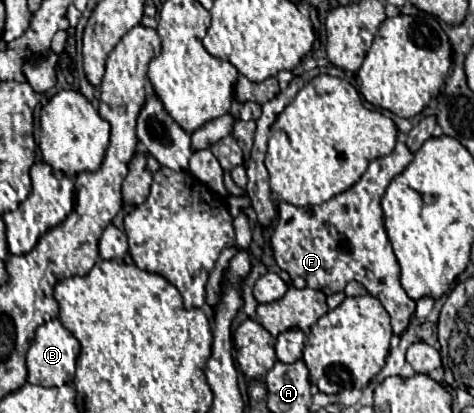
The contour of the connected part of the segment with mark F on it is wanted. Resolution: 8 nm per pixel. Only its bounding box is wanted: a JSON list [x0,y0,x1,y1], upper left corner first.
[270,144,416,334]

